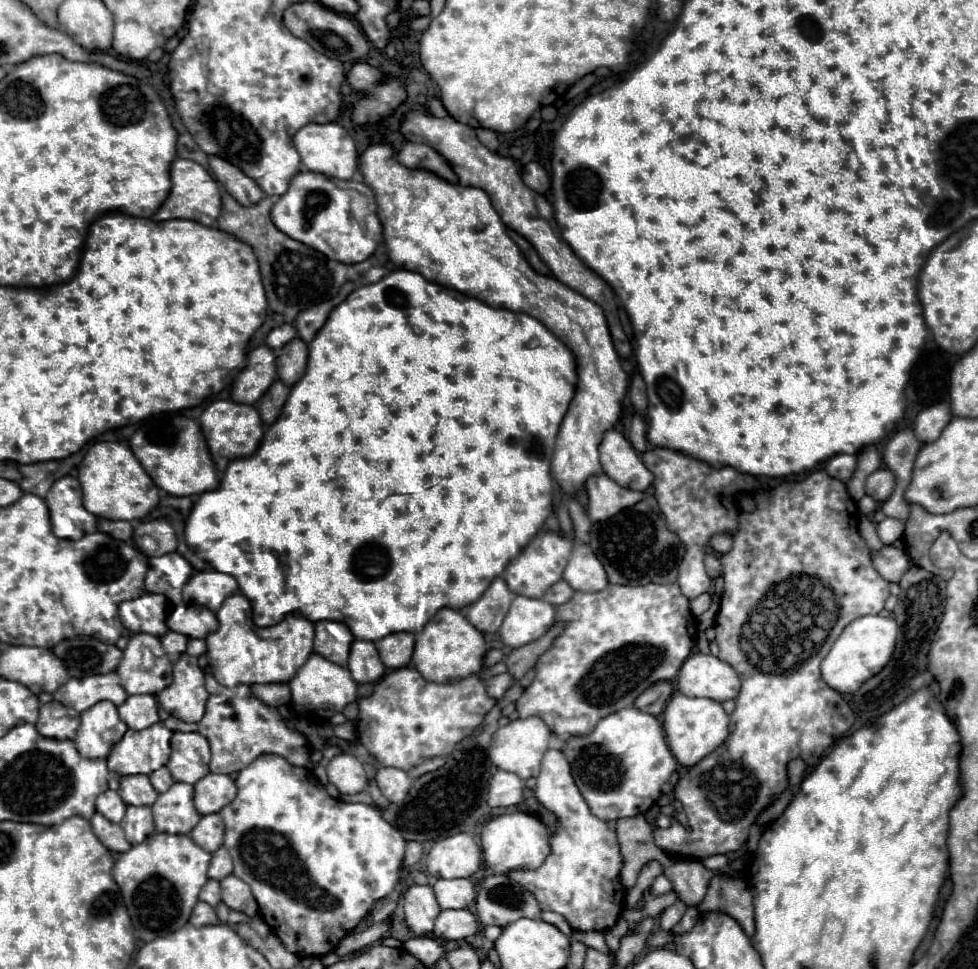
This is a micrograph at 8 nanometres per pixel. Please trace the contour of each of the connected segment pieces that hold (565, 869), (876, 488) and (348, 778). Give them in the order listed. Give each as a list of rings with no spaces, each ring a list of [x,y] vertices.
[[[546,751],[534,795],[558,819],[558,827],[550,835],[550,855],[538,869],[512,871],[508,877],[524,885],[524,889],[536,897],[542,911],[564,915],[572,929],[606,931],[614,927],[624,907],[624,889],[618,881],[618,871],[622,867],[618,839],[606,821],[592,815],[570,775],[570,765],[562,751]]]
[[[878,469],[874,471],[868,481],[866,481],[866,493],[876,499],[876,501],[886,501],[896,485],[896,477],[892,477],[892,473],[888,473],[888,469]]]
[[[350,753],[336,755],[328,763],[326,771],[328,771],[328,781],[336,785],[340,793],[354,795],[368,787],[368,775],[364,771],[364,765]]]

